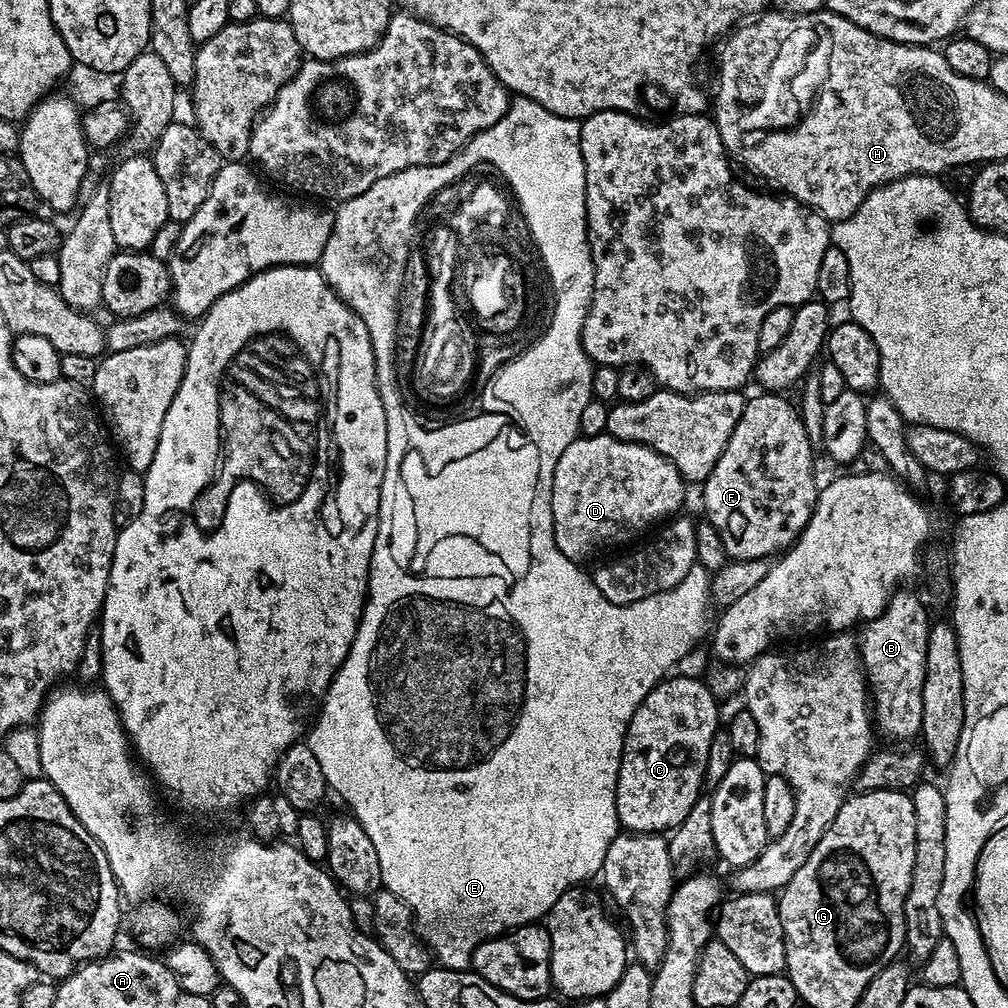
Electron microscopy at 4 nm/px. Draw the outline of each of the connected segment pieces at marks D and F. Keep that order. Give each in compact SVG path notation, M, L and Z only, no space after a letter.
M607 434L580 436L570 442L570 446L566 446L566 454L558 458L558 466L554 470L554 542L558 542L558 550L562 550L568 560L584 562L587 556L594 555L599 548L616 548L627 540L636 540L651 524L659 525L675 517L679 513L676 511L684 504L684 487L686 481L680 471L652 448L615 440Z
M759 394L745 399L742 418L726 442L722 458L703 481L706 518L718 530L732 560L762 560L792 547L810 522L818 499L816 472L812 469L814 446L804 429L797 405L784 394Z

